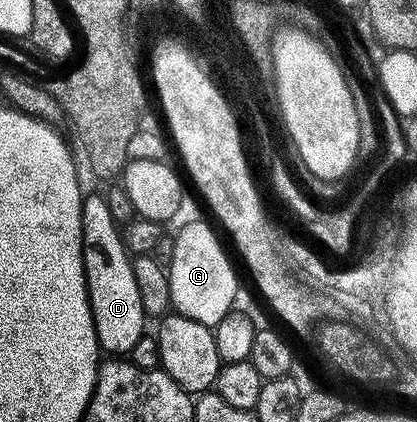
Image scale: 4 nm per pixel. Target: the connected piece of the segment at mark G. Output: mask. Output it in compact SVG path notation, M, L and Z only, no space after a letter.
M192 222L181 228L176 238L176 247L172 250L172 271L168 274L168 282L172 285L175 313L213 328L233 313L235 306L232 305L240 294L236 270L219 236L204 222Z

